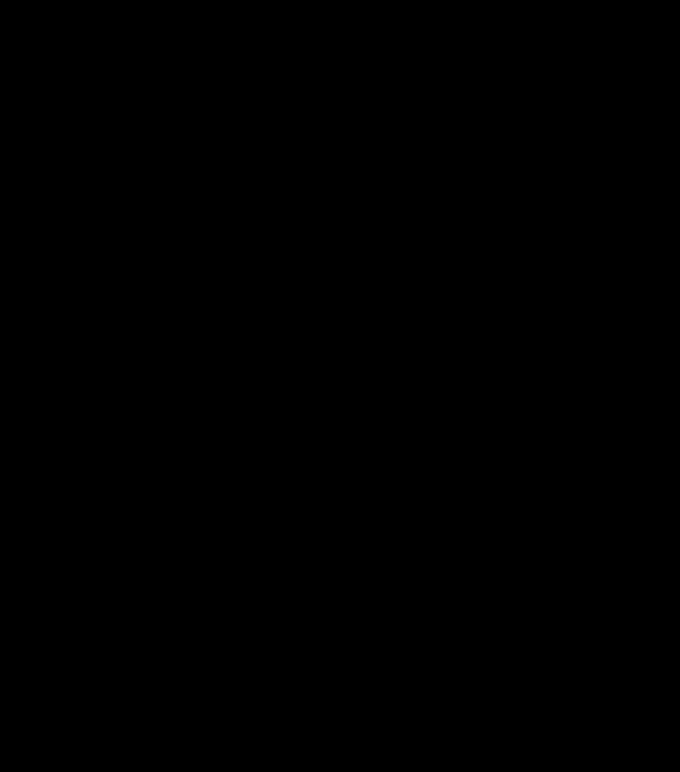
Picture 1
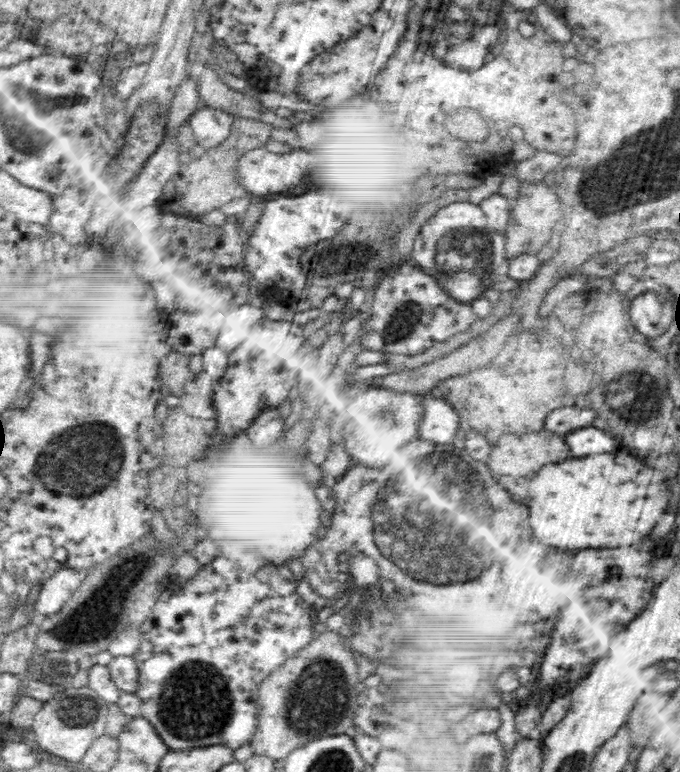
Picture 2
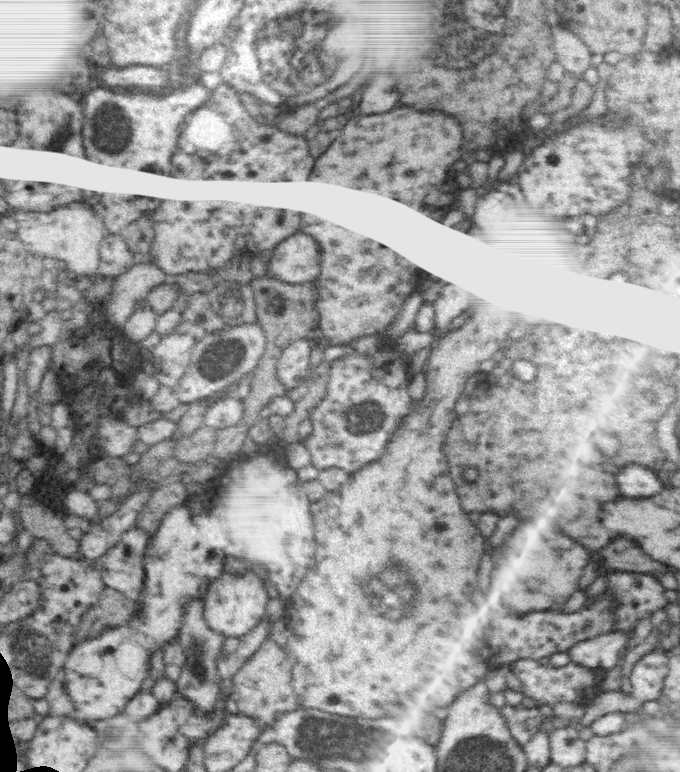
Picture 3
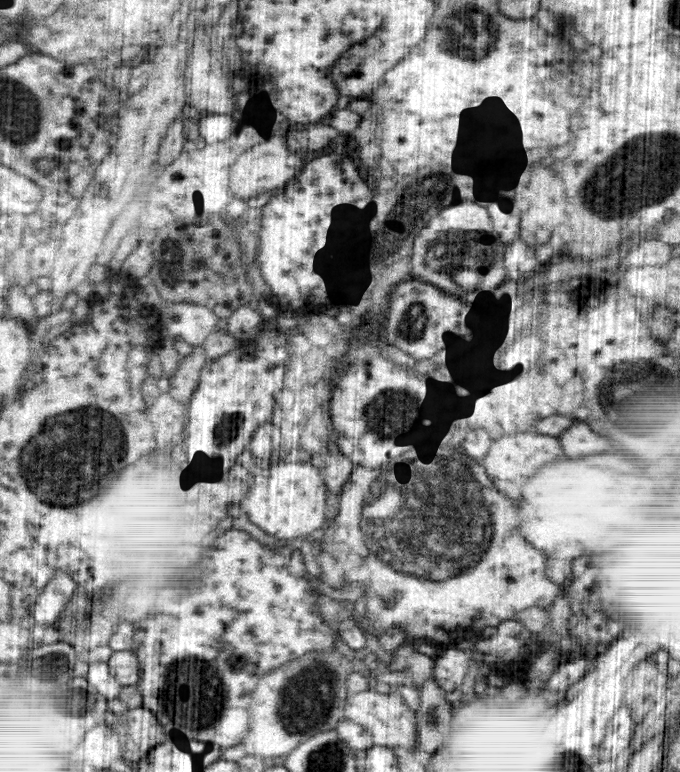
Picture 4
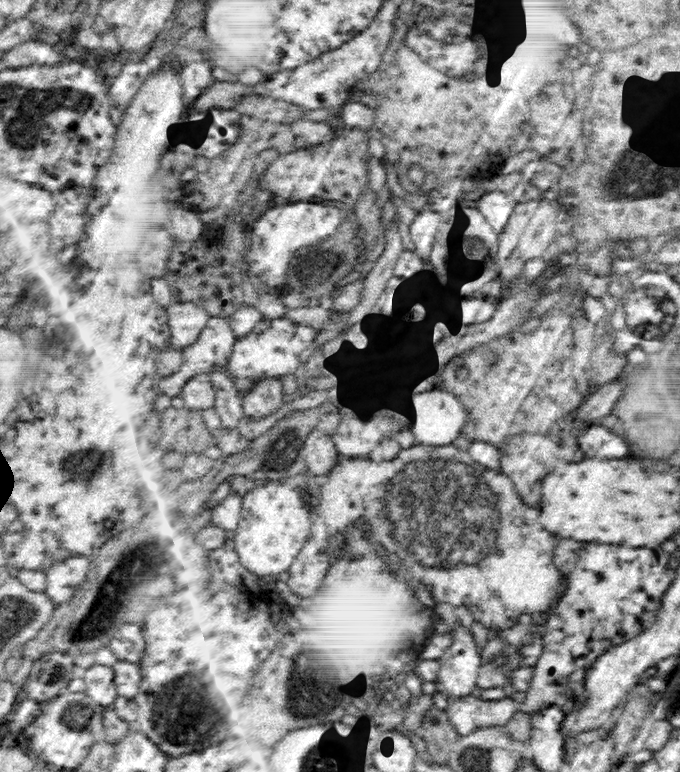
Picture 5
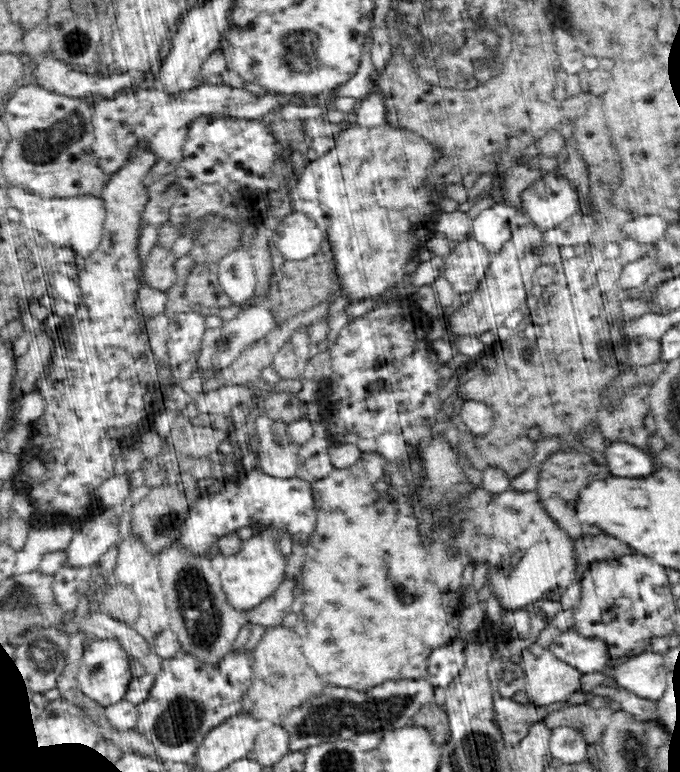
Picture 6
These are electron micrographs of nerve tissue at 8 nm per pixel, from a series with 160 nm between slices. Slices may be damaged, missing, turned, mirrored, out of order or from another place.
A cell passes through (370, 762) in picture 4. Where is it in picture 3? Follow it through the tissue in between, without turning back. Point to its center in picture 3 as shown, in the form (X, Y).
(407, 768)

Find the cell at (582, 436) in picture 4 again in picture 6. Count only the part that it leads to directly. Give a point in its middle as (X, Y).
(623, 459)

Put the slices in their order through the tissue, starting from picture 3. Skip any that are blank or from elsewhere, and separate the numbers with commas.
3, 6, 5, 2, 4

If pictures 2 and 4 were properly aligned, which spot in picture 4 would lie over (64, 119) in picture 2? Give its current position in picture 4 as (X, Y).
(70, 121)

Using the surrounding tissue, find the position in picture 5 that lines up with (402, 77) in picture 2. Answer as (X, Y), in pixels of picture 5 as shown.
(403, 75)

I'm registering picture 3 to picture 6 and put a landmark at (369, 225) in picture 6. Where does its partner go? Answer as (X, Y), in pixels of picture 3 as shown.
(361, 250)

